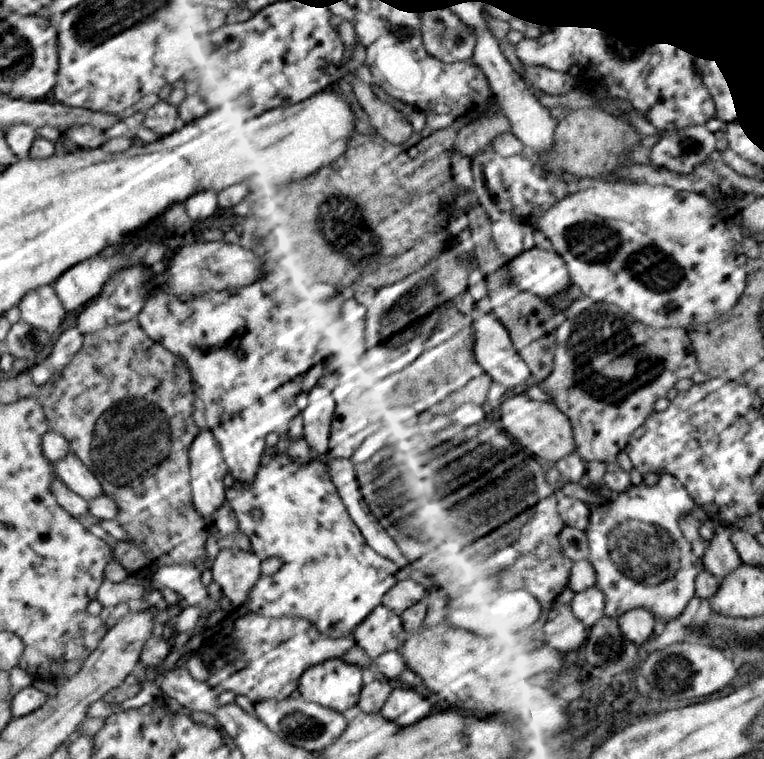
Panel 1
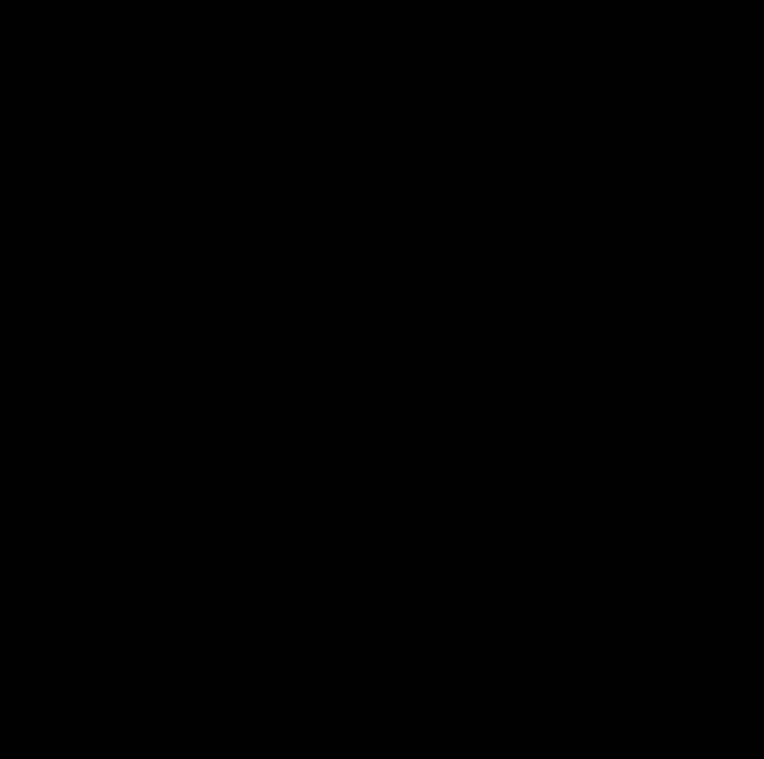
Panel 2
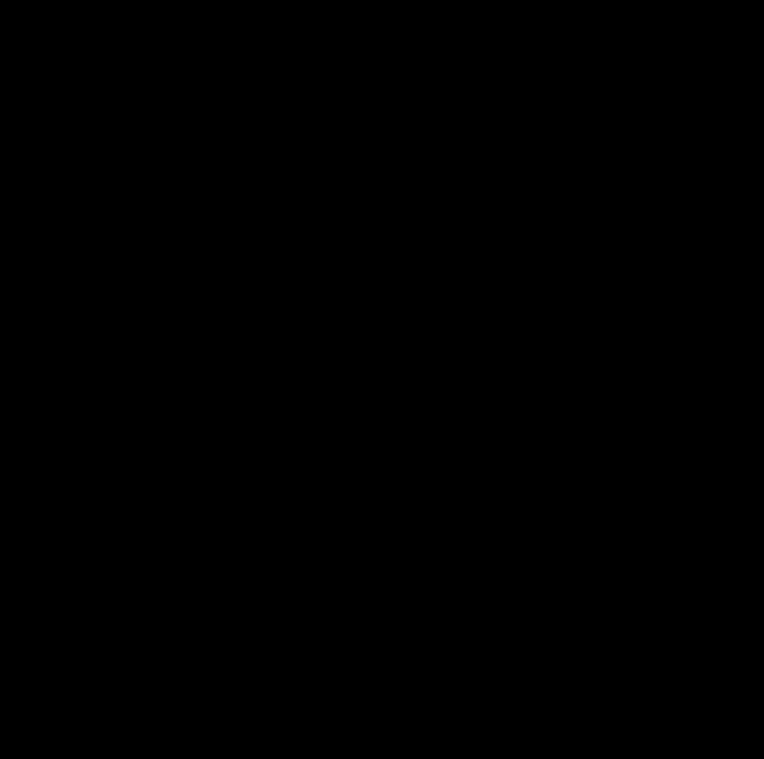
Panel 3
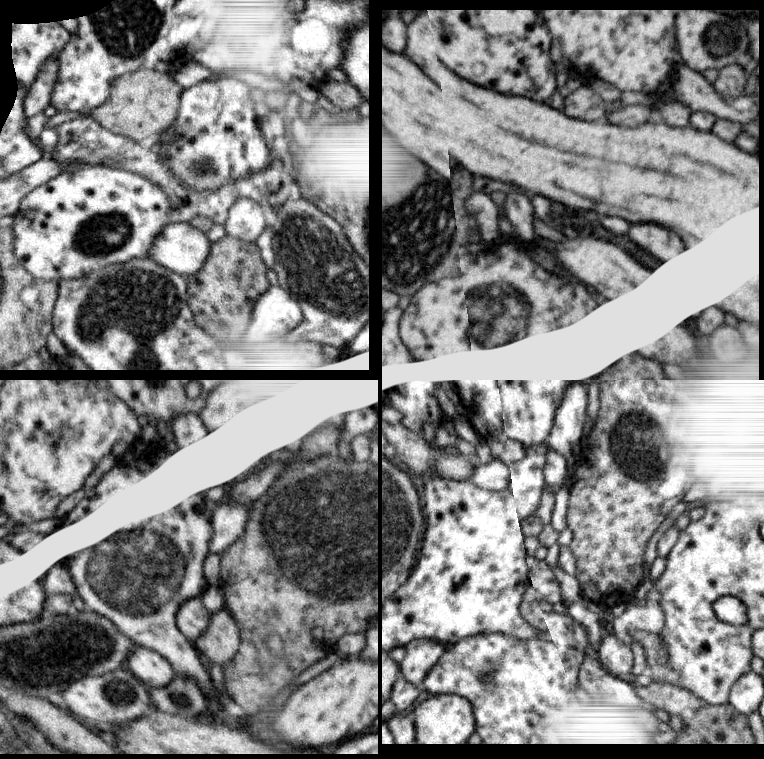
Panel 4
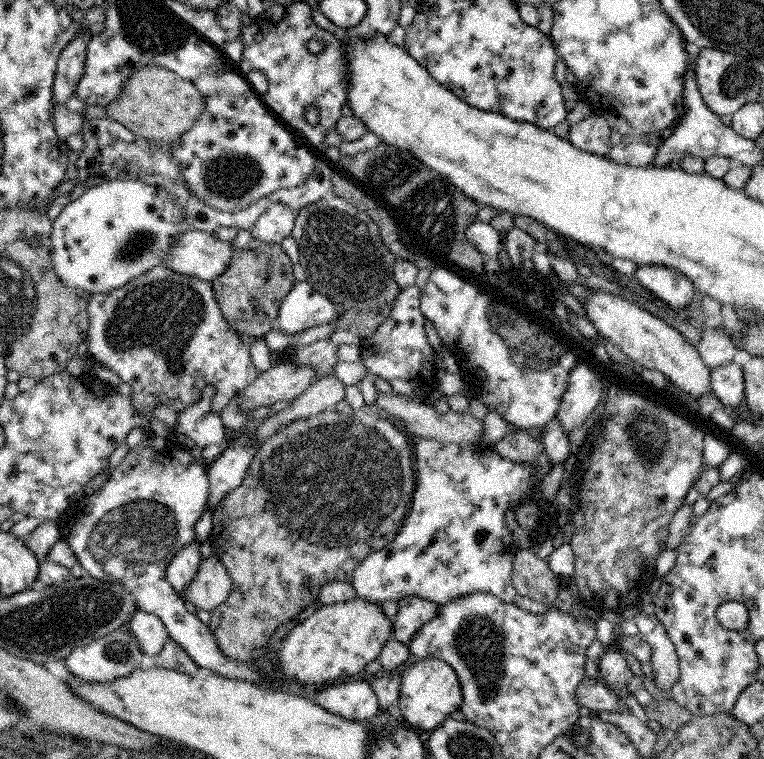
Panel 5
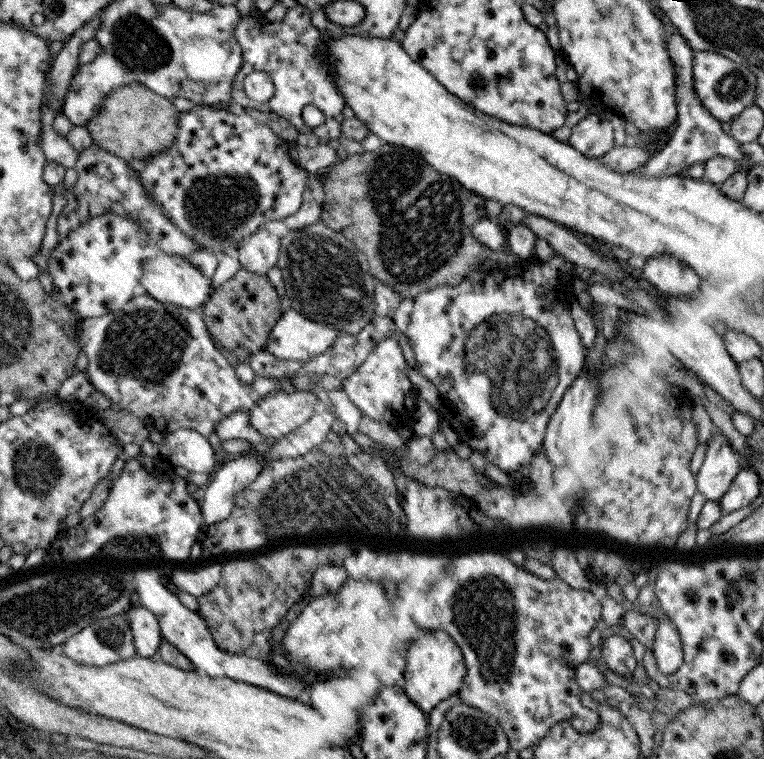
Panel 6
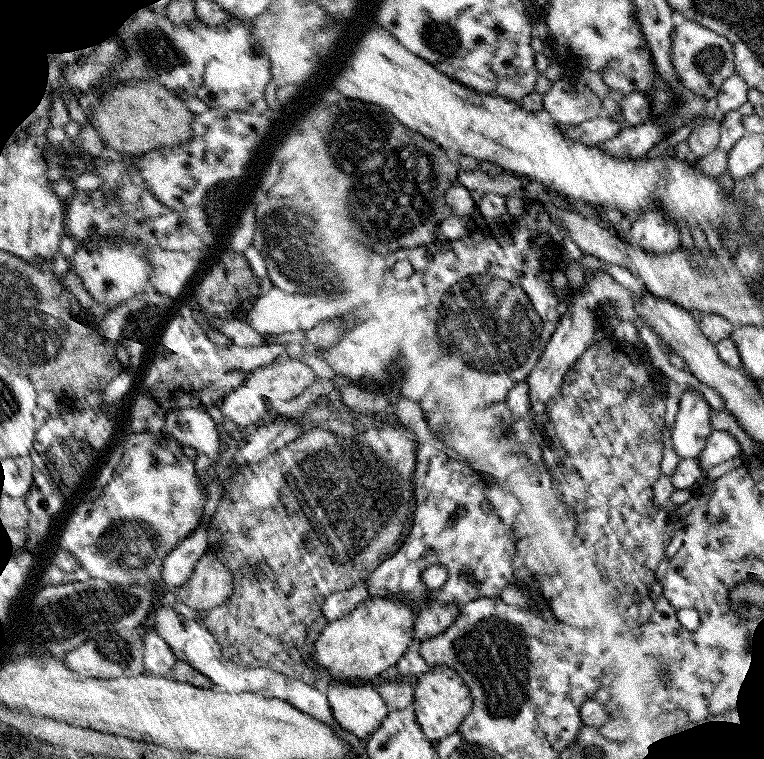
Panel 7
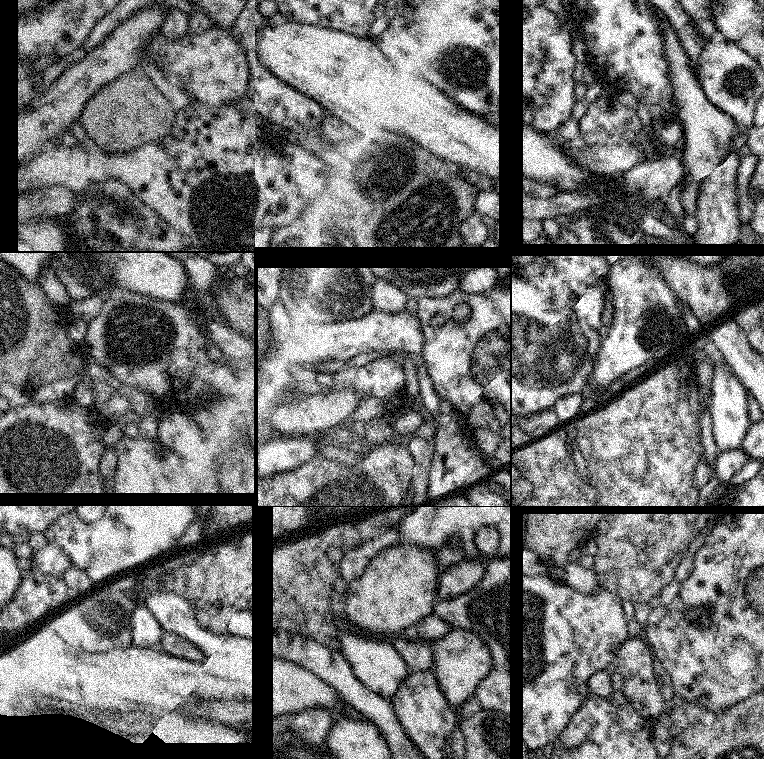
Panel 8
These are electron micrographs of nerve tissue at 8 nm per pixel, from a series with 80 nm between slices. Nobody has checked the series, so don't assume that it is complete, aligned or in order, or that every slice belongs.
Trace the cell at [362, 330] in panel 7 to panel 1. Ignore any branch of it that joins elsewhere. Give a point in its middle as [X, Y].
[354, 417]

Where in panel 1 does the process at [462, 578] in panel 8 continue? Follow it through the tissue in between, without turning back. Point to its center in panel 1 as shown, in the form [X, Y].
[382, 631]

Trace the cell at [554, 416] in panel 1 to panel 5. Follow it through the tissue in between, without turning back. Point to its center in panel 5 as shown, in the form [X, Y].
[284, 383]

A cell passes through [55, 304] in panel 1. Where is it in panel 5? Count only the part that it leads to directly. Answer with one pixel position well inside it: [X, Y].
[717, 350]

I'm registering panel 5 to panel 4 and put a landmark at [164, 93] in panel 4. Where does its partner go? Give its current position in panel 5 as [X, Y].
[193, 100]

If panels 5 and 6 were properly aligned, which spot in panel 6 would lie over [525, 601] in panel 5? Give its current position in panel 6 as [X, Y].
[526, 568]

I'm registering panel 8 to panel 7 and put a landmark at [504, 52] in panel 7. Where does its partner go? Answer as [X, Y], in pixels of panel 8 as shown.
[547, 76]

